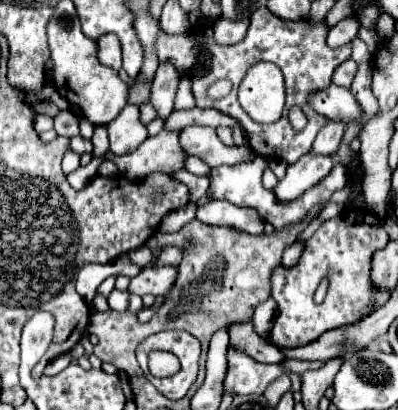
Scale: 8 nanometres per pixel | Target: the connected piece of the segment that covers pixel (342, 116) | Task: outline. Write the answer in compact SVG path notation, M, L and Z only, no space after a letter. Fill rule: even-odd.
M330 84L326 90L316 90L314 94L310 94L310 106L326 118L344 120L344 124L358 120L362 114L352 92L334 84Z

